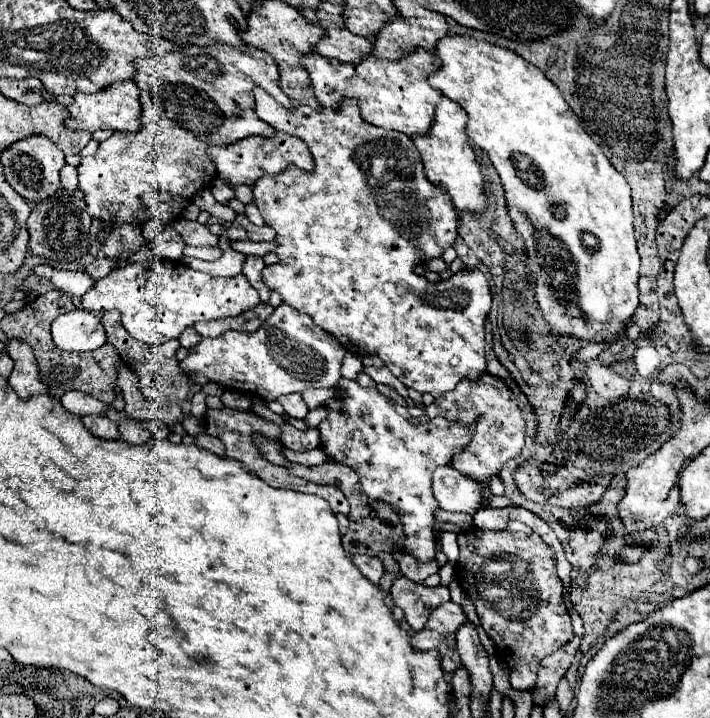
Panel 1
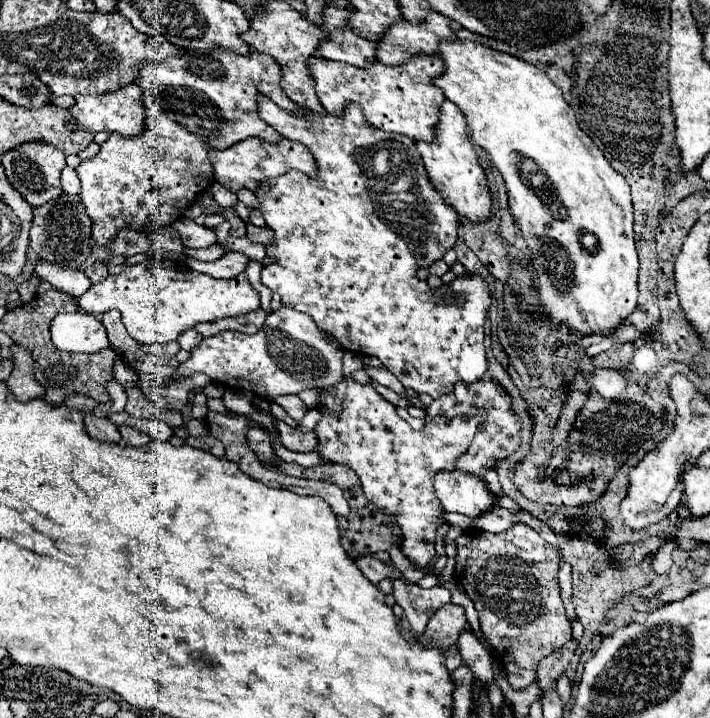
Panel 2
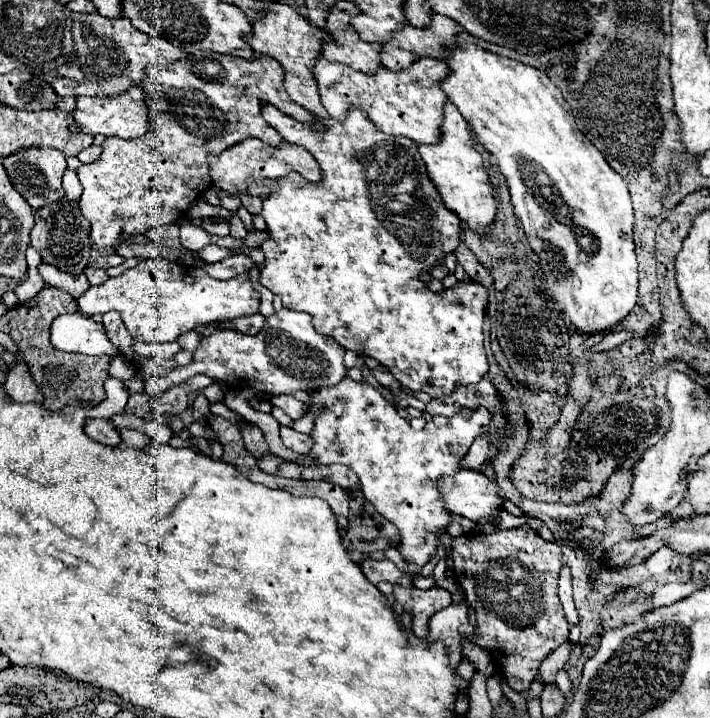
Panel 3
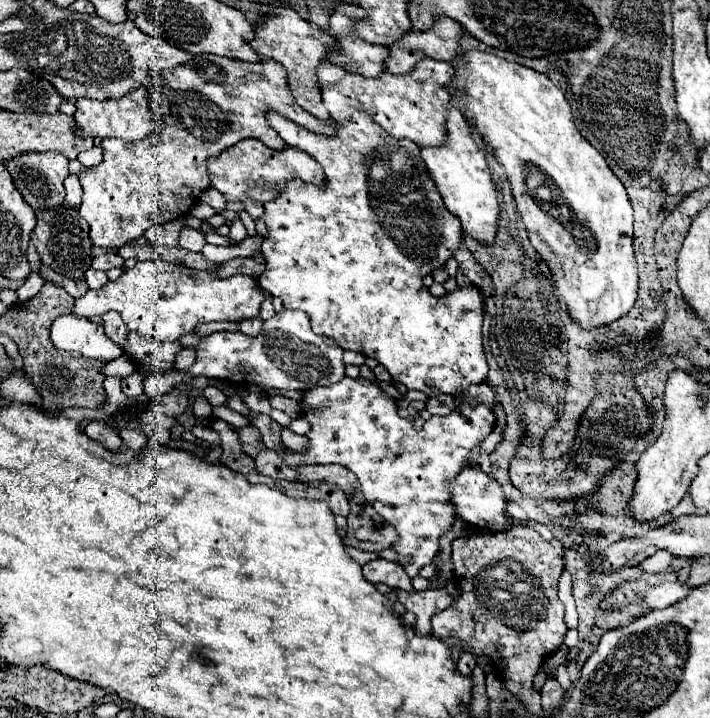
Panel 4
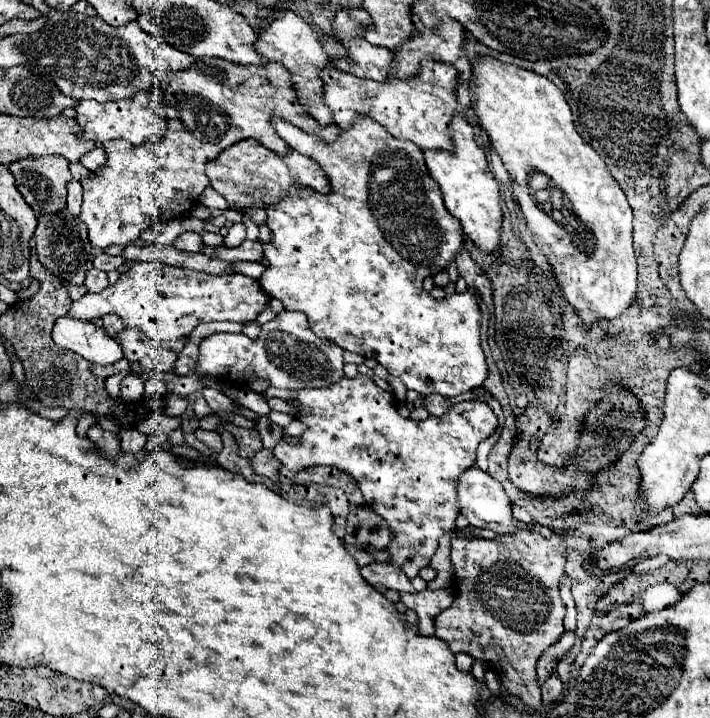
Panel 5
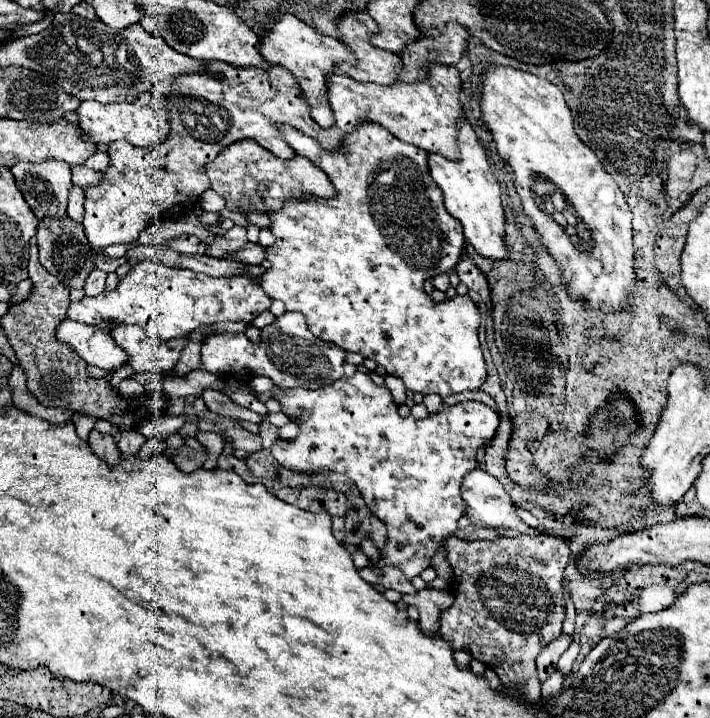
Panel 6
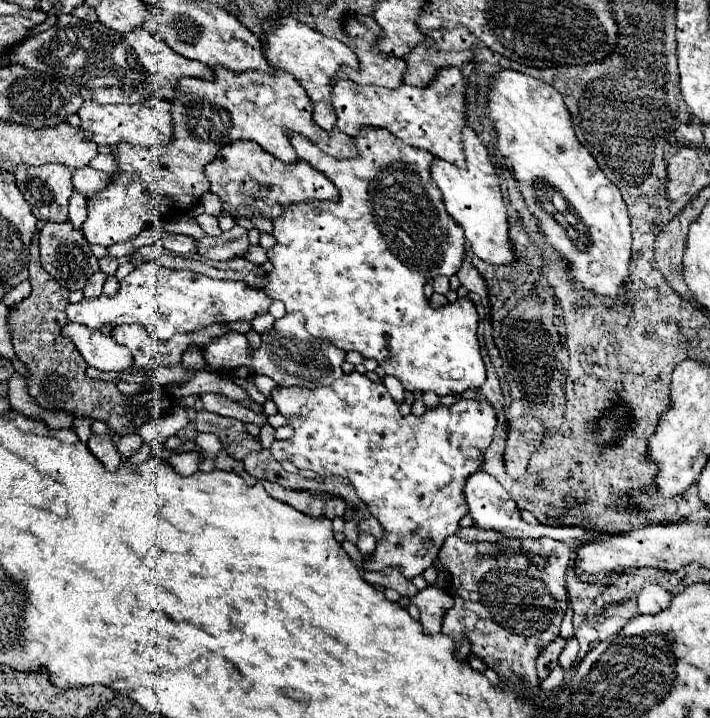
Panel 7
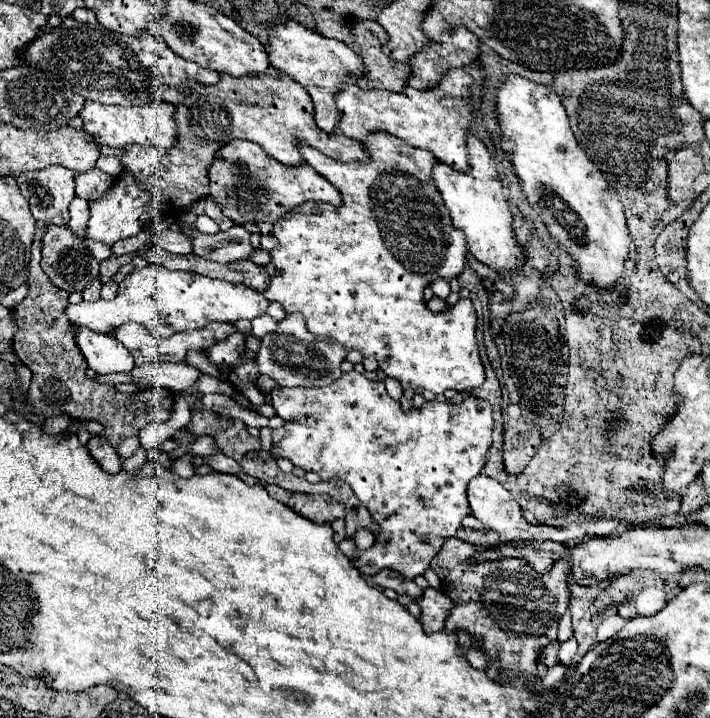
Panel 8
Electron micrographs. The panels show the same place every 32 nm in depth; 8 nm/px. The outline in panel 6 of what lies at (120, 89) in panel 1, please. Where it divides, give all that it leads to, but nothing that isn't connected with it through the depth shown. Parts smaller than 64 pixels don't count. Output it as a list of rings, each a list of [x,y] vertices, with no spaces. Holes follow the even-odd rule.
[[[146,92],[144,96],[138,96],[136,102],[116,102],[116,104],[100,104],[100,102],[82,102],[80,108],[76,110],[80,122],[78,126],[84,130],[84,134],[92,142],[108,144],[114,140],[128,140],[134,146],[152,146],[160,144],[168,136],[168,114],[166,110],[154,110],[150,106],[150,94]]]

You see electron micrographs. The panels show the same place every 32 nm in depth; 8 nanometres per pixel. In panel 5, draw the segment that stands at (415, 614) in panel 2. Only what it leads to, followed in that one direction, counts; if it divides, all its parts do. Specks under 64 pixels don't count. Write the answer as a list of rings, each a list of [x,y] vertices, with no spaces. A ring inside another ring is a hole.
[[[422,590],[414,594],[402,592],[400,602],[418,614],[418,632],[422,636],[434,636],[434,618],[454,602],[454,596],[450,590]]]

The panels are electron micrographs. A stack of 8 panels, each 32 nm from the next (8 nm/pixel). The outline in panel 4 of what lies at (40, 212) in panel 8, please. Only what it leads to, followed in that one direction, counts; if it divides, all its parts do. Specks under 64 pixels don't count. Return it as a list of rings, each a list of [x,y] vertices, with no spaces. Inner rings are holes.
[[[26,152],[24,156],[16,156],[6,160],[4,166],[8,168],[16,190],[24,196],[24,200],[34,210],[54,208],[64,202],[64,178],[68,176],[68,158],[62,152]]]

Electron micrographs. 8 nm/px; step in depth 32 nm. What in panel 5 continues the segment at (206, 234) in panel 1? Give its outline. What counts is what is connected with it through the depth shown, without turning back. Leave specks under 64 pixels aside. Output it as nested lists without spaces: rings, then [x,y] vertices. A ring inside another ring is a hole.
[[[184,232],[174,242],[174,246],[178,250],[186,250],[186,252],[200,252],[202,246],[204,246],[204,242],[202,242],[202,236],[200,234],[196,234],[196,232]]]

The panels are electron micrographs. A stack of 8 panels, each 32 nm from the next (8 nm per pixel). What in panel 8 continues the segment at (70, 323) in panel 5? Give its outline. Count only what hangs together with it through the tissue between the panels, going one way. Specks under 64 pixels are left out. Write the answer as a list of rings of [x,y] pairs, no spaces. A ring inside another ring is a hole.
[[[72,326],[72,334],[88,366],[98,374],[130,372],[134,368],[132,354],[124,346],[120,346],[114,336],[92,332],[84,326]]]

